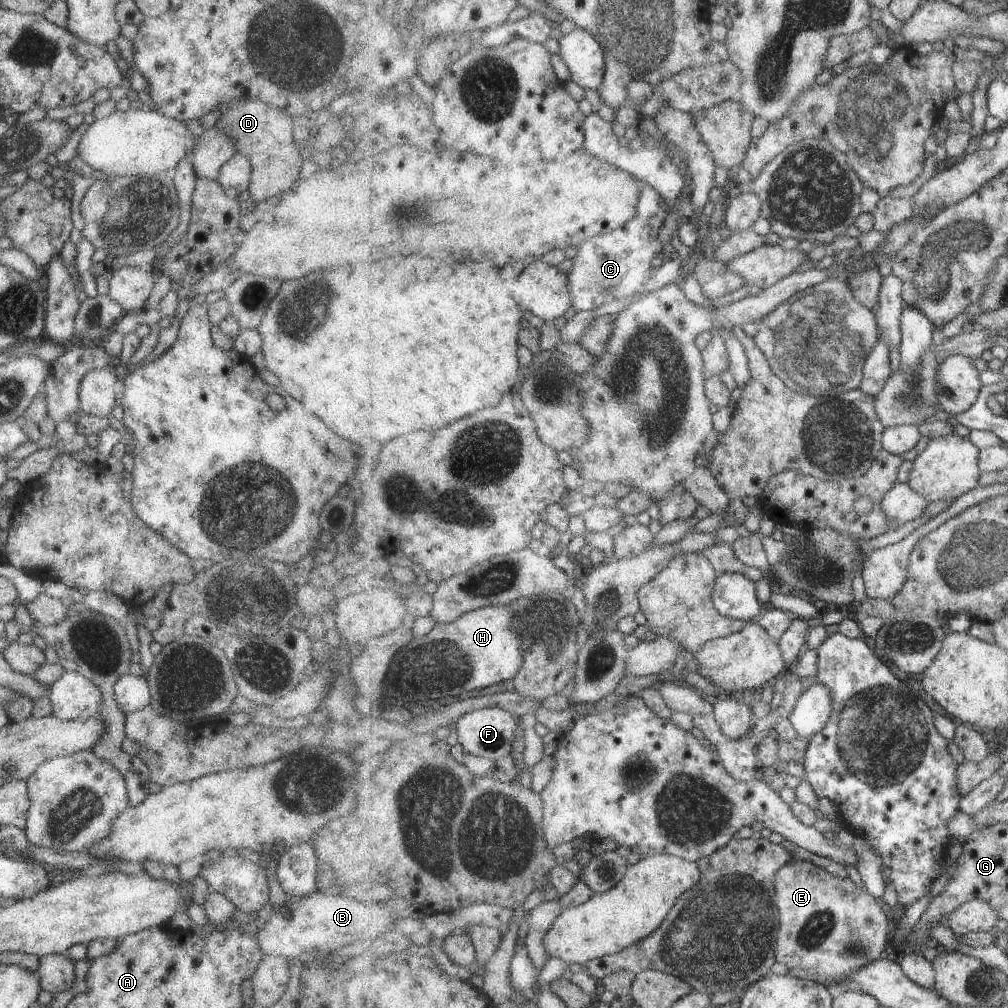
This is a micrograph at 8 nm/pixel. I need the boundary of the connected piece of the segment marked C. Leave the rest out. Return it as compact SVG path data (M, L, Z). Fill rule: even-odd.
M635 178L642 188L638 216L622 229L607 233L607 236L599 235L594 239L589 239L580 246L577 255L572 259L572 269L568 277L573 310L592 311L611 300L631 296L637 292L651 293L671 283L679 283L686 297L701 308L712 311L717 309L718 303L706 295L694 274L684 272L682 262L670 260L656 271L651 270L651 260L659 252L664 252L664 244L660 241L659 233L663 228L664 220L668 217L668 210L665 210L661 203L664 199L657 190L645 181Z

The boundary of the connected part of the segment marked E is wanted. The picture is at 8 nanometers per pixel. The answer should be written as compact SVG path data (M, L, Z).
M800 855L795 856L791 864L778 870L774 887L776 890L777 914L779 915L780 922L778 943L776 944L776 947L778 948L778 951L776 952L776 960L787 966L789 970L795 970L799 975L802 975L805 978L811 978L811 980L819 980L823 977L826 979L844 979L858 968L863 968L866 964L871 964L874 960L881 958L881 954L885 952L887 942L889 942L893 931L893 923L891 920L887 919L885 910L881 908L882 902L873 897L873 895L863 887L860 888L857 886L857 884L855 884L853 880L850 880L848 876L834 875L827 872L827 870L817 868L811 864L810 859Z

